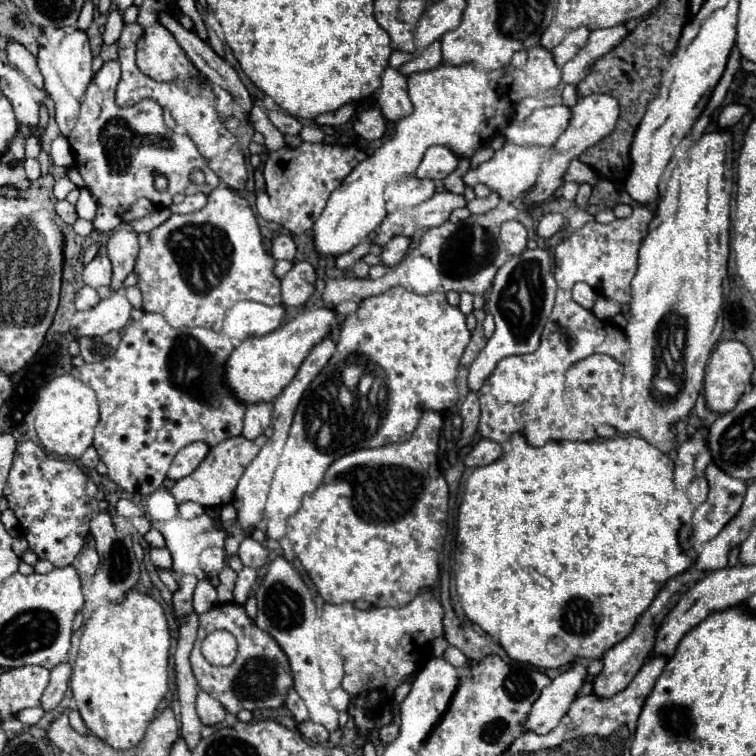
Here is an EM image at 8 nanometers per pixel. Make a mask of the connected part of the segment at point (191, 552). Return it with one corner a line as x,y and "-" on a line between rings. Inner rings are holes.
180,519
160,521
154,523
154,527
166,537
166,549
172,553
174,559
174,571
178,575
182,573
194,573
198,565
198,555
204,547
224,547
226,531
224,529
210,529
200,535
190,535
180,531

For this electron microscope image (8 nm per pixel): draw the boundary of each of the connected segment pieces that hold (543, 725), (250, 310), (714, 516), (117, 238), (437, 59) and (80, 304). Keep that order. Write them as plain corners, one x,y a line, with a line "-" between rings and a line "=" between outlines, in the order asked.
574,663
568,671
558,675
548,687
544,687
540,697
532,705
528,719
524,721
524,729
538,735
550,733
568,711
570,703
576,697
576,691
584,683
584,677
586,667
582,663
=
240,301
226,313
224,335
232,339
246,339
254,335
266,335
282,325
286,317
284,305
262,305
256,301
=
714,463
706,467
706,479
710,485
710,493
708,499
696,507
692,525
702,525
702,537
710,541
740,511
746,493
746,483
728,477
728,473
724,473
=
114,231
106,243
108,257
112,261
112,289
124,289
124,279
134,271
138,257
138,237
132,231
=
432,43
430,47
426,47
422,51
420,57
414,57
412,61
404,63
402,67
398,67
398,71
402,75
410,75
410,73
416,73
416,71
426,71
426,69
432,69
432,67
438,67
442,63
442,53
440,53
440,43
=
84,285
84,287
76,293
76,309
78,309
78,311
92,309
98,301
100,301
100,297
98,297
96,289
92,289
92,287
88,287
88,285

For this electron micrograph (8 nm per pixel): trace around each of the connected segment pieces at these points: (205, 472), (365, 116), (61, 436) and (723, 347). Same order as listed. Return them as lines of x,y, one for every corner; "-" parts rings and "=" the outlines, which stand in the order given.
232,437
232,439
226,439
226,441
218,443
216,447
210,449
208,457
198,465
198,469
192,475
182,477
182,479
178,479
174,483
170,493
174,495
174,499
178,503
194,501
194,503
198,503
202,507
218,507
218,505
230,503
232,493
234,493
244,469
258,455
258,451
262,449
264,443
266,443
266,437
258,437
254,441
248,441
244,437
=
368,107
358,115
352,129
354,129
356,135
360,135
360,137
364,137
368,141
374,141
374,139
380,139
384,135
386,119
382,117
378,107
=
72,375
54,377
40,393
38,399
38,415
36,415
36,433
41,447
56,454
57,457
78,459
94,441
94,429
100,419
96,393
78,381
=
720,341
716,345
716,349
712,351
710,359
708,359
706,375
704,375
704,397
706,397
708,409
718,413
718,415
732,411
736,407
740,395
750,385
752,371
754,371
754,363
752,363
750,351
744,343
740,343
740,341

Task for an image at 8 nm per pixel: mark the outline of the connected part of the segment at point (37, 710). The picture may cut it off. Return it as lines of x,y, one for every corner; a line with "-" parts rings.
30,707
30,709
22,709
18,713
18,721
22,721
24,725
36,725
42,717
44,717
44,709
42,707

